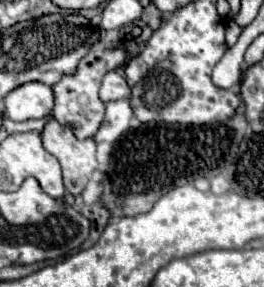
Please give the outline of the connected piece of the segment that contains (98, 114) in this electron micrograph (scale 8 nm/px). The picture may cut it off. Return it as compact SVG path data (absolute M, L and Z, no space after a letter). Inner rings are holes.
M117 46L117 48L105 48L105 50L91 50L85 60L81 60L77 72L73 76L63 76L55 86L55 108L53 108L53 118L59 124L65 124L69 128L73 128L73 132L77 134L77 138L93 138L95 132L99 130L101 122L103 122L103 114L105 114L105 104L99 98L99 86L101 80L107 72L113 72L117 68L125 66L125 48Z

